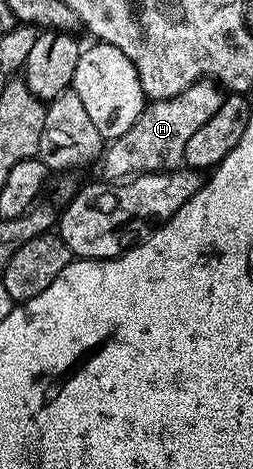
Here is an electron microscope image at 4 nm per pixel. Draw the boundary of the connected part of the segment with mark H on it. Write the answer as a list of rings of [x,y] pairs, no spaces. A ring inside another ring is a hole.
[[[213,78],[197,79],[184,93],[176,93],[171,99],[156,99],[147,102],[140,117],[118,139],[109,140],[101,156],[102,171],[107,180],[125,181],[135,175],[147,175],[157,171],[172,171],[183,166],[184,145],[192,138],[192,133],[200,129],[220,109],[224,91]]]

